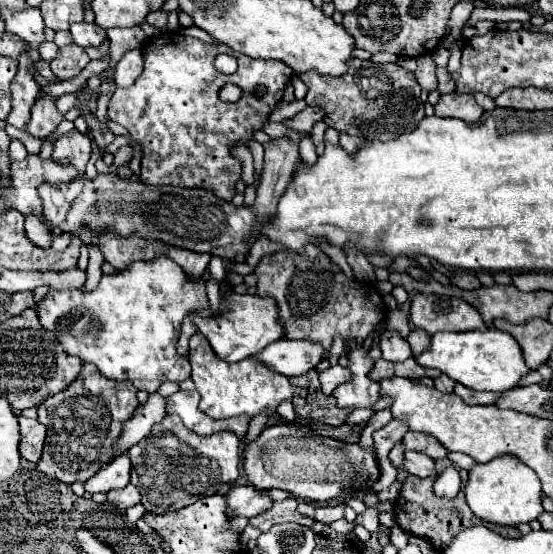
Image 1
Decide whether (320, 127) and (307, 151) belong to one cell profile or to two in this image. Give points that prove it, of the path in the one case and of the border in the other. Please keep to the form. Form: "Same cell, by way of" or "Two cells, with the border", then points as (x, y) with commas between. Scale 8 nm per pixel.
Two cells, with the border (309, 137), (313, 141), (313, 144), (315, 145), (318, 156)

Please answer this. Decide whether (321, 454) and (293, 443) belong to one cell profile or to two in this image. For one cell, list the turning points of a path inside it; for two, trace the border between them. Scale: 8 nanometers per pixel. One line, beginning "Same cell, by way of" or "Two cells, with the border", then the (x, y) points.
Same cell, by way of (320, 452)

